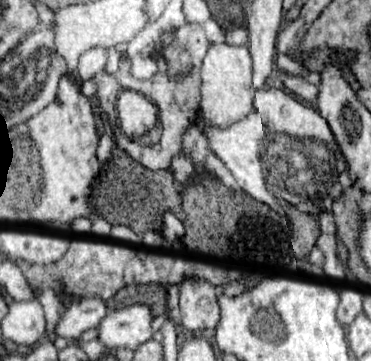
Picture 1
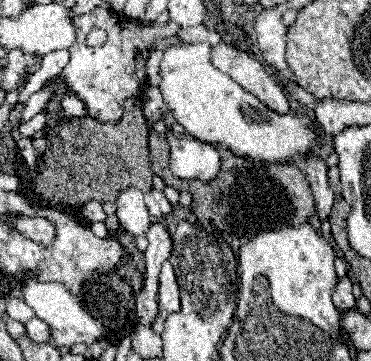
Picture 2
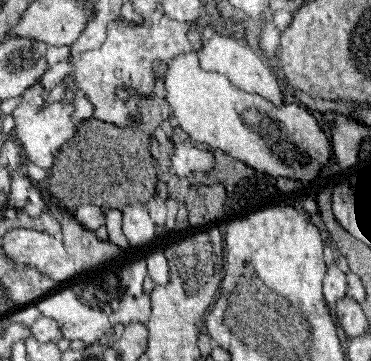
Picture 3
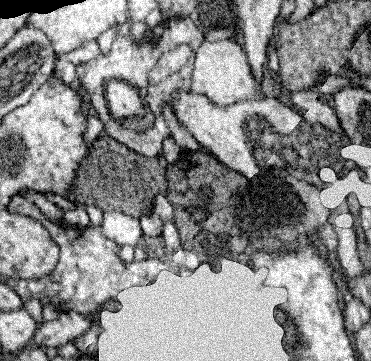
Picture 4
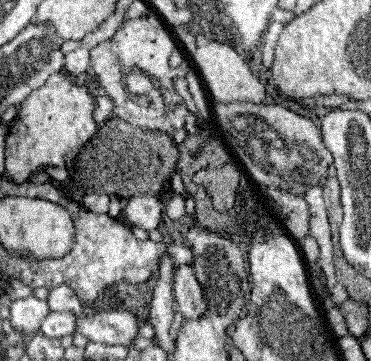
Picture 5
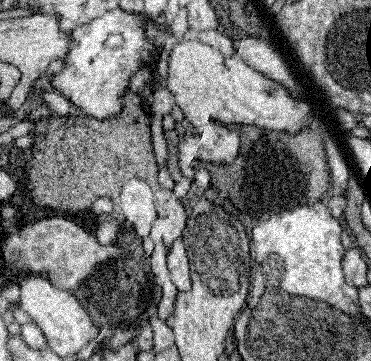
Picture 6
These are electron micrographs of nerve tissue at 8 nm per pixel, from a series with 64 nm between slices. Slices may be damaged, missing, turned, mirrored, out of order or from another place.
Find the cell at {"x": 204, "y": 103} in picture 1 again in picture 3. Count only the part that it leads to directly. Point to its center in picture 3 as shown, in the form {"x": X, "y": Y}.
{"x": 237, "y": 60}

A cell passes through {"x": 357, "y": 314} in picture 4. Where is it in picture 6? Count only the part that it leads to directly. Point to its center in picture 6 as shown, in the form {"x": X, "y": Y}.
{"x": 354, "y": 265}

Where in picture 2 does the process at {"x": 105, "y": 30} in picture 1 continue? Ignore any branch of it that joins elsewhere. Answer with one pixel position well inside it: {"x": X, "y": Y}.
{"x": 43, "y": 29}

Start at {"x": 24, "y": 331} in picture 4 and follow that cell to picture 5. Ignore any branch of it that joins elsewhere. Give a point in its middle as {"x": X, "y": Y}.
{"x": 27, "y": 315}

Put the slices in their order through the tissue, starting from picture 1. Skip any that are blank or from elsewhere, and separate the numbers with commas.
1, 4, 5, 3, 2, 6

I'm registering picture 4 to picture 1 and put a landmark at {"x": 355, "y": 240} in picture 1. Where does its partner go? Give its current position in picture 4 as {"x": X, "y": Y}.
{"x": 369, "y": 221}

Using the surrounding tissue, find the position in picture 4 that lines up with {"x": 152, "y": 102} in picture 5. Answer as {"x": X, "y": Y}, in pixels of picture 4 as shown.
{"x": 133, "y": 119}

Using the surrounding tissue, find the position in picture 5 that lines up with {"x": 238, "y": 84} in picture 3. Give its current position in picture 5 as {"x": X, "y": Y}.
{"x": 226, "y": 94}

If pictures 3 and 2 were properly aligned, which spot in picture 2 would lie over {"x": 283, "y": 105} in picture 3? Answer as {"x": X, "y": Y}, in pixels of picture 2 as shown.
{"x": 284, "y": 103}

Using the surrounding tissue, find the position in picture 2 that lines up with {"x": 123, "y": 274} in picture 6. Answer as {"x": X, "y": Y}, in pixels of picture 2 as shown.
{"x": 115, "y": 271}

